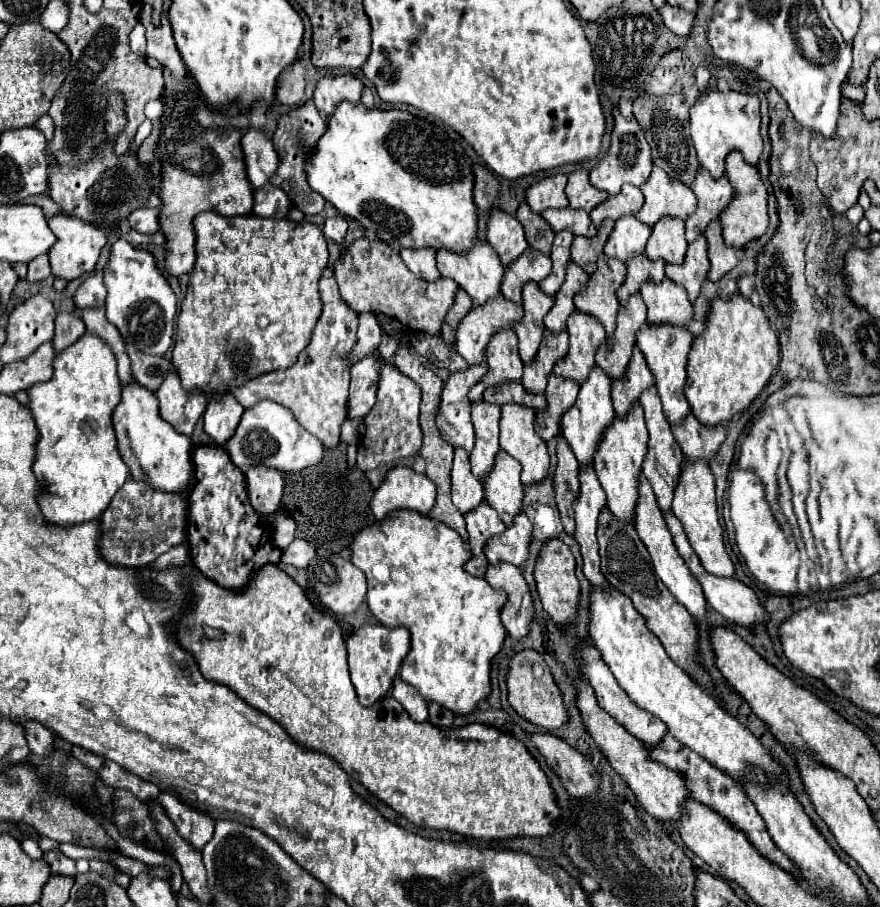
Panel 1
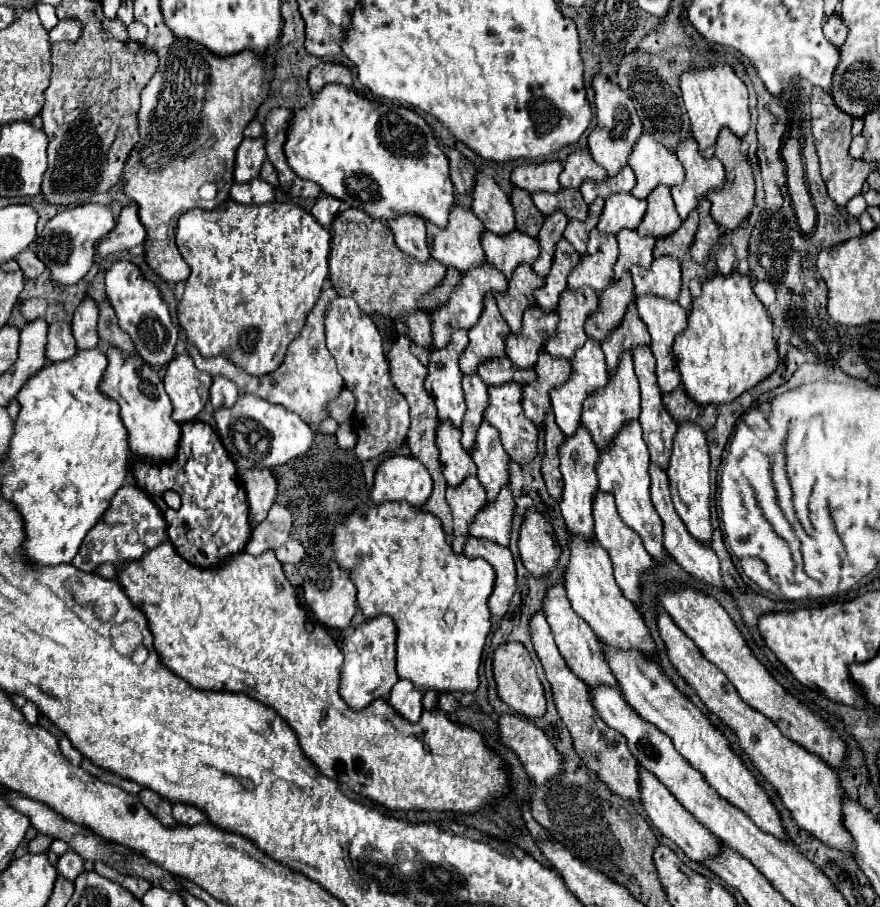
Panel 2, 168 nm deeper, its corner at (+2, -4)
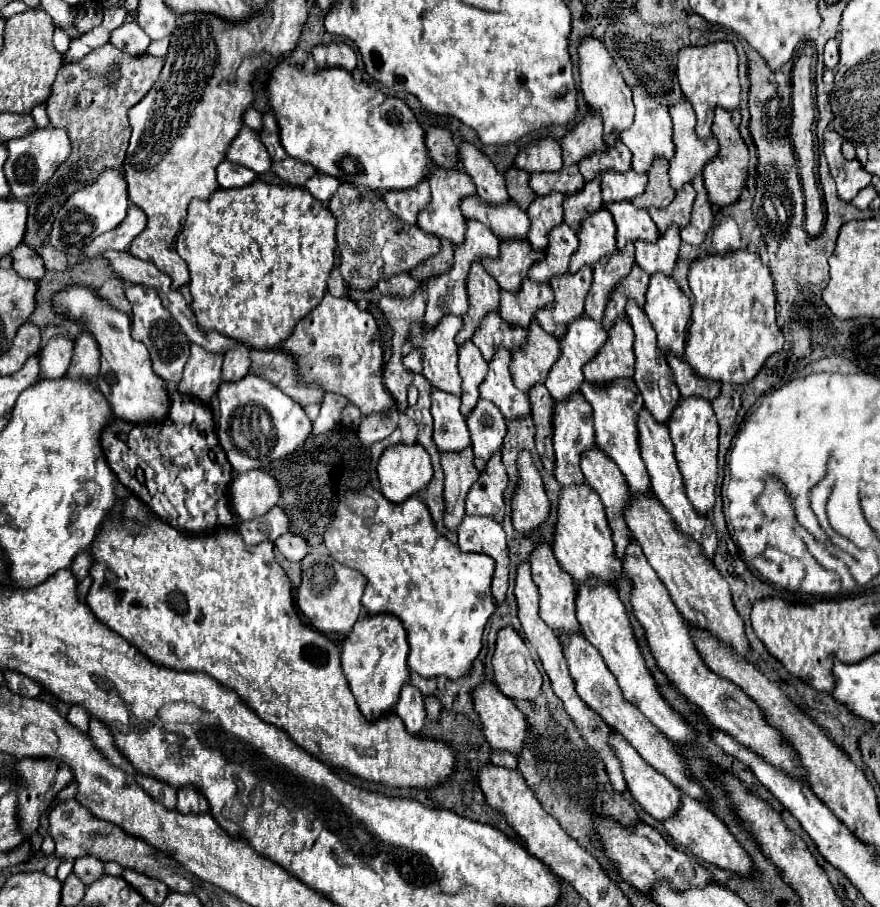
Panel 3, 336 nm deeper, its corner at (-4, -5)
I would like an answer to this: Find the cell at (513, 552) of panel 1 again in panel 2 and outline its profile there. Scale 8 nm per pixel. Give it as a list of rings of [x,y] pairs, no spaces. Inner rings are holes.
[[[502,488],[498,500],[488,504],[482,512],[478,512],[476,520],[470,526],[470,536],[478,536],[484,540],[494,540],[504,548],[510,546],[510,530],[514,518],[514,498],[510,488]]]

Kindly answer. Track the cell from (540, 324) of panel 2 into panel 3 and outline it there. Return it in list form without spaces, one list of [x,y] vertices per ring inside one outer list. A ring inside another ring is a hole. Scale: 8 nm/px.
[[[524,277],[524,285],[520,293],[504,293],[500,295],[500,317],[510,325],[528,327],[534,319],[536,309],[546,307],[552,301],[552,289],[546,283],[536,283],[530,277]]]

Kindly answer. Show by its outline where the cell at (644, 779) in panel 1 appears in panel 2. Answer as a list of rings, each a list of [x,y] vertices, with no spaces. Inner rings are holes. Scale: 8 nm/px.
[[[536,614],[530,622],[532,628],[532,642],[536,648],[536,654],[544,666],[546,678],[552,686],[554,692],[554,702],[556,708],[560,712],[562,722],[566,724],[566,728],[572,734],[574,740],[574,748],[578,752],[578,756],[584,760],[584,764],[594,770],[604,784],[608,784],[608,788],[622,796],[624,800],[630,802],[640,802],[640,784],[638,784],[638,762],[634,760],[634,756],[630,754],[628,746],[626,746],[626,738],[622,738],[616,730],[612,730],[608,724],[604,724],[604,720],[594,712],[594,706],[590,704],[590,688],[572,674],[572,670],[568,668],[568,664],[564,662],[562,654],[558,652],[558,646],[554,644],[550,626],[546,622],[546,618],[542,614]]]

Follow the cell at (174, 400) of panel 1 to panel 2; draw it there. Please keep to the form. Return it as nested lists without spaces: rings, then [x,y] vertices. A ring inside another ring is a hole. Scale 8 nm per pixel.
[[[180,354],[168,364],[162,382],[174,406],[172,418],[178,424],[192,422],[208,402],[212,378],[194,368],[194,360],[188,354]]]

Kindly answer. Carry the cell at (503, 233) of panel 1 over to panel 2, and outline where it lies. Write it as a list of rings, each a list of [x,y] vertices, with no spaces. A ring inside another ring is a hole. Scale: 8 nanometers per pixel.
[[[482,172],[478,174],[472,198],[474,198],[472,202],[474,214],[484,222],[484,226],[490,232],[498,236],[508,236],[516,230],[516,218],[514,218],[512,204],[490,176]]]

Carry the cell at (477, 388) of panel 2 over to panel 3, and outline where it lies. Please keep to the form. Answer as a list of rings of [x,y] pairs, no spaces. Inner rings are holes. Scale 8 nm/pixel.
[[[472,341],[458,345],[458,371],[462,377],[462,397],[460,397],[462,415],[468,417],[480,397],[478,387],[484,381],[484,375],[488,371],[488,363],[484,361],[480,349],[476,349],[476,345],[472,345]]]

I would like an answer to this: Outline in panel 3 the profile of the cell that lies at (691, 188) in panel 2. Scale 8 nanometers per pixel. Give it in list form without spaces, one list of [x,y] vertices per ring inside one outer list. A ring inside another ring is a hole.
[[[682,97],[678,103],[672,103],[668,109],[674,125],[676,143],[676,157],[672,157],[668,173],[672,189],[678,191],[684,183],[690,183],[696,173],[702,173],[708,159],[718,155],[718,141],[714,137],[696,137],[696,115],[686,97]]]

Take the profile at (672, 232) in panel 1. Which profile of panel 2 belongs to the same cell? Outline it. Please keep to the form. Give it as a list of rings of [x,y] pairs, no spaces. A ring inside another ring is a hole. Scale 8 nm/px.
[[[658,186],[648,196],[648,210],[638,232],[642,232],[642,236],[654,236],[656,240],[664,240],[666,236],[672,236],[672,232],[676,232],[680,224],[682,222],[674,208],[670,190],[664,186]]]

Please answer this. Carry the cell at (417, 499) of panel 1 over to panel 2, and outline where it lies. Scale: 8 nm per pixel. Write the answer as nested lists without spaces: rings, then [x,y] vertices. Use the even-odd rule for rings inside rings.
[[[394,456],[384,460],[374,478],[374,504],[404,500],[420,508],[432,492],[432,478],[416,458]]]

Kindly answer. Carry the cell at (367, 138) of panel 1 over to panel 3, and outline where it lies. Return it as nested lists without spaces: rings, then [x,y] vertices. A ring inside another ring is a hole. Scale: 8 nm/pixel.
[[[284,59],[270,71],[266,95],[268,105],[278,121],[280,141],[286,153],[298,161],[312,163],[320,173],[328,173],[340,181],[350,181],[358,187],[380,193],[386,189],[410,189],[420,179],[430,175],[432,165],[426,155],[424,129],[416,121],[410,107],[404,101],[382,93],[380,89],[366,85],[364,81],[356,81],[346,69],[332,65],[306,71],[294,61]]]

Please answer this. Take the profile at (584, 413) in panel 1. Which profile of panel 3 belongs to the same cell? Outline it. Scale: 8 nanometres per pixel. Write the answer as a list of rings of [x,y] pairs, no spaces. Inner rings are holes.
[[[582,315],[580,319],[572,321],[568,327],[566,327],[566,333],[562,339],[558,339],[560,343],[560,361],[556,361],[556,365],[552,365],[552,369],[548,371],[548,379],[546,379],[546,387],[550,391],[550,395],[556,399],[556,401],[562,401],[568,397],[568,393],[572,391],[580,391],[580,383],[584,381],[584,375],[582,375],[582,365],[586,361],[590,361],[598,349],[604,345],[606,341],[606,331],[602,327],[602,323],[598,321],[592,321],[588,315]]]

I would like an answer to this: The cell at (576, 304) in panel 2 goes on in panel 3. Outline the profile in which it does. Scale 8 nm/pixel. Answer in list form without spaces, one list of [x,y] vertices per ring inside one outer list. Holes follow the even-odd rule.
[[[584,265],[584,269],[578,269],[576,273],[564,273],[560,277],[554,277],[550,281],[554,301],[544,309],[538,309],[534,315],[540,321],[540,327],[550,335],[560,337],[566,325],[584,313],[584,299],[588,295],[590,283],[592,267],[588,265]]]

